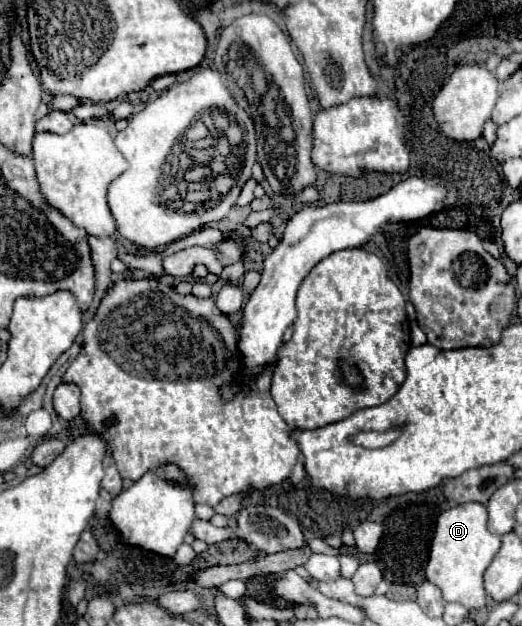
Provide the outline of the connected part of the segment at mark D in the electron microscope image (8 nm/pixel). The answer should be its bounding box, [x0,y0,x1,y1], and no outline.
[425,501,501,609]

